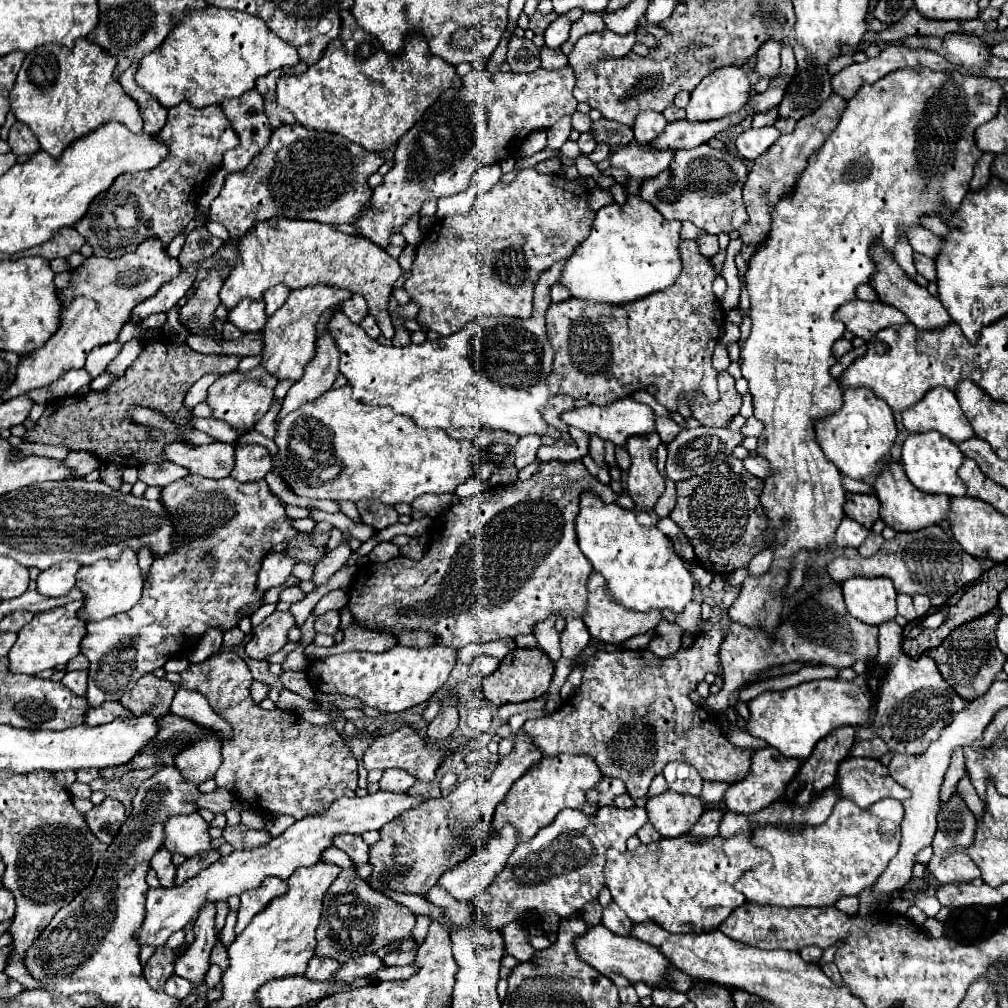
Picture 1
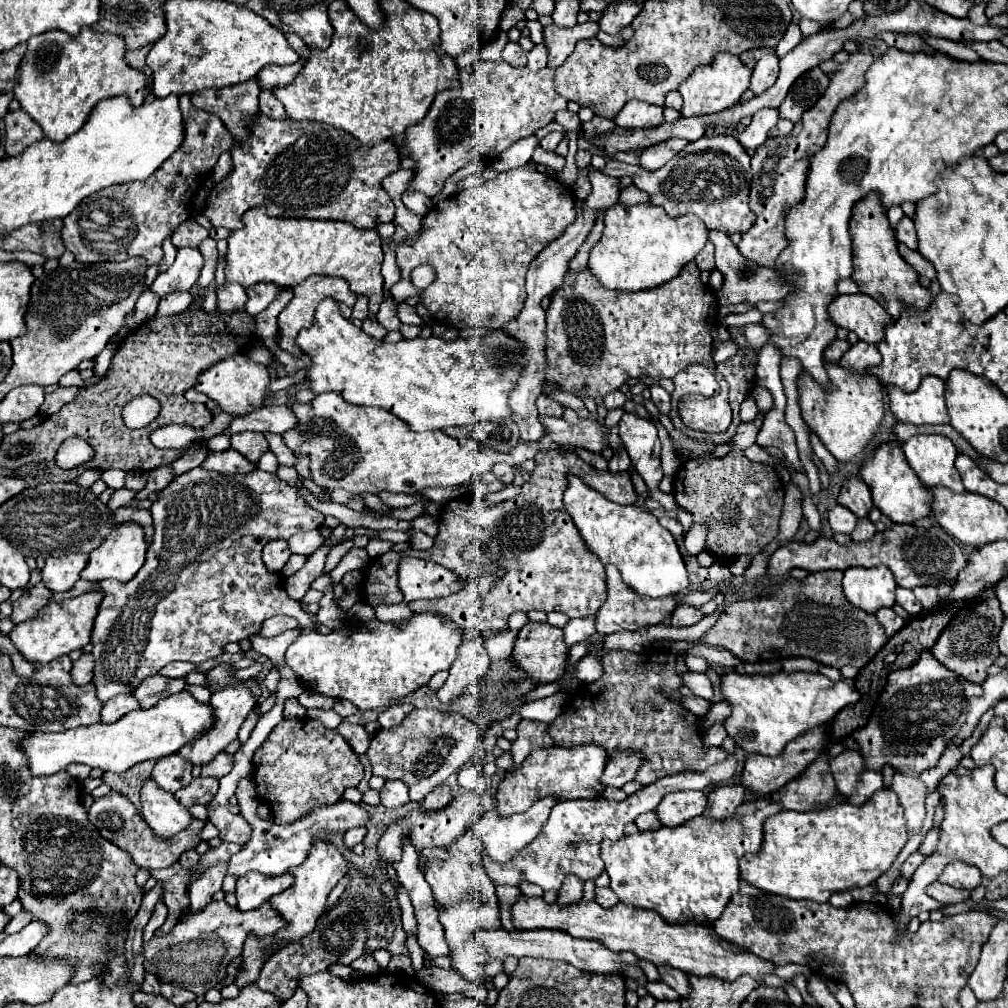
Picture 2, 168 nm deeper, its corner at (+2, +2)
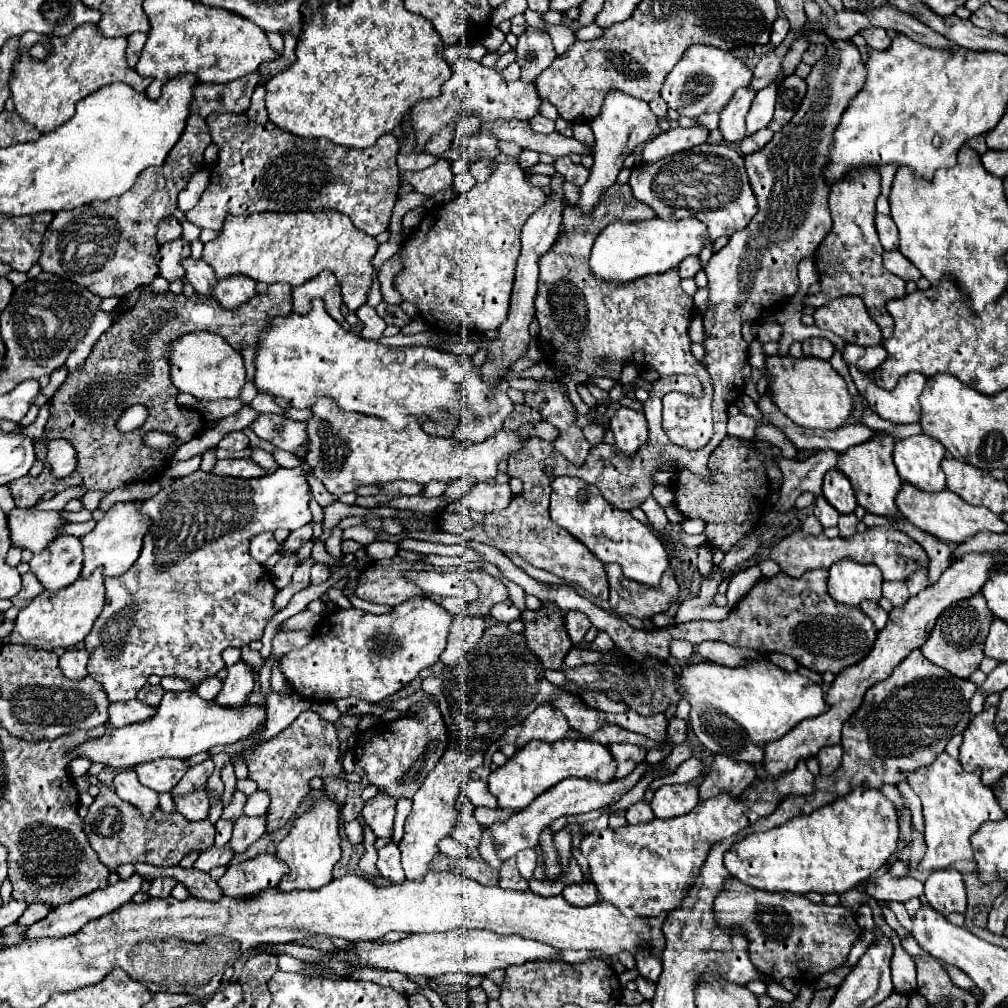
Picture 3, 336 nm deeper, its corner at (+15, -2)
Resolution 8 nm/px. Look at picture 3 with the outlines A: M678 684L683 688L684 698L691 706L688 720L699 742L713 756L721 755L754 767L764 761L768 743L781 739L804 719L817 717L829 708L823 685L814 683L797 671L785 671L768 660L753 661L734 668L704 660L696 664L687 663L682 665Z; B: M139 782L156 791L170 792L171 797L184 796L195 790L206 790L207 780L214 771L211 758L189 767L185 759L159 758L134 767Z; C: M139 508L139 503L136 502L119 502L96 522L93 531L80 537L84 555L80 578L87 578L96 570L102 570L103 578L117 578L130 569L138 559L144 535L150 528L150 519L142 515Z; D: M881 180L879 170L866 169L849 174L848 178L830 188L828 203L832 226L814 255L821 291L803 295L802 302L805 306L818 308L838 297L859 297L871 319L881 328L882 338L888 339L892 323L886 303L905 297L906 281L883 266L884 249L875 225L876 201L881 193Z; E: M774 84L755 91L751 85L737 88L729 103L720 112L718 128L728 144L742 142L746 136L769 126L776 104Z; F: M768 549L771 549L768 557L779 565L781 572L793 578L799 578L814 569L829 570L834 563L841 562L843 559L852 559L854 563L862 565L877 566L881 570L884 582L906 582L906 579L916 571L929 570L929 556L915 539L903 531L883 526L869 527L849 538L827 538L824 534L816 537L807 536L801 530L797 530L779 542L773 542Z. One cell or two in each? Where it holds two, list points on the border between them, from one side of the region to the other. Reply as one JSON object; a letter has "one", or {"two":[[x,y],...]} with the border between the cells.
{"A":"one","B":{"two":[[190,767],[179,780],[170,792]]},"C":"one","D":"one","E":{"two":[[757,92],[745,116],[746,135]]},"F":"one"}

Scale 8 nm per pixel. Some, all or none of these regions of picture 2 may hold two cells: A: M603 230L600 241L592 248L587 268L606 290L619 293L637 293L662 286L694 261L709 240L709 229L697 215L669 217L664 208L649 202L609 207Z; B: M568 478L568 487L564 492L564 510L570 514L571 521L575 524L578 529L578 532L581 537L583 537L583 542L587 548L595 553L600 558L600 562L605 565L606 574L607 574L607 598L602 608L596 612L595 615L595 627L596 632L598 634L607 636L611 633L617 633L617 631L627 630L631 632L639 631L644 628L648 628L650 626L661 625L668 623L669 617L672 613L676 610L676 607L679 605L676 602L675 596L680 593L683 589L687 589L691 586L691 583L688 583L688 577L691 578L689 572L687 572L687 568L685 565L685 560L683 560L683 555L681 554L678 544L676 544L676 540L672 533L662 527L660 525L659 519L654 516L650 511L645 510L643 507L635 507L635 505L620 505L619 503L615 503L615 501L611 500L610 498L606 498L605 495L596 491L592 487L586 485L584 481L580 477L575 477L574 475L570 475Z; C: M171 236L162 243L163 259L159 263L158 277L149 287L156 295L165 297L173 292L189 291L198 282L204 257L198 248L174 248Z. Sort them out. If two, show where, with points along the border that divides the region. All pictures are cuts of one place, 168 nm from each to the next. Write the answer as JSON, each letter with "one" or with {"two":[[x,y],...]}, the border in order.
{"A":"one","B":{"two":[[605,566],[613,565],[618,570],[621,579],[640,596],[674,596]]},"C":{"two":[[177,248],[172,264],[159,274]]}}

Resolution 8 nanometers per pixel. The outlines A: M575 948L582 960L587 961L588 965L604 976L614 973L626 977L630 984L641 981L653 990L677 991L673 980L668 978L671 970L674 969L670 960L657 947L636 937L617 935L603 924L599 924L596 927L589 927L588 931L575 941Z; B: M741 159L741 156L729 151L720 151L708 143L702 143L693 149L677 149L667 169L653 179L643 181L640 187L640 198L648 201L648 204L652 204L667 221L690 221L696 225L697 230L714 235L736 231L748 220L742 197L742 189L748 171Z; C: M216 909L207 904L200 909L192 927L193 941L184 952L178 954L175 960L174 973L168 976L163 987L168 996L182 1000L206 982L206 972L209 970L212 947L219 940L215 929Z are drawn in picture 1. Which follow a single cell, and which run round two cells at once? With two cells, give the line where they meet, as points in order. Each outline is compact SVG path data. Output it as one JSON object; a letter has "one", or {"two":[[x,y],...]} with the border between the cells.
{"A":"one","B":"one","C":{"two":[[175,971],[189,983],[193,991]]}}

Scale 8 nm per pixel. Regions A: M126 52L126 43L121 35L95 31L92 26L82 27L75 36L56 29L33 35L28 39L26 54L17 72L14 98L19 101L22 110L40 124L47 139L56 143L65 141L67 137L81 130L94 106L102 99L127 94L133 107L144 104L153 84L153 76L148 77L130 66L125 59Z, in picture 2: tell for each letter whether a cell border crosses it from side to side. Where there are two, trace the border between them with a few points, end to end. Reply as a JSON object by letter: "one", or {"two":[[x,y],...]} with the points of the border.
{"A":"one"}

